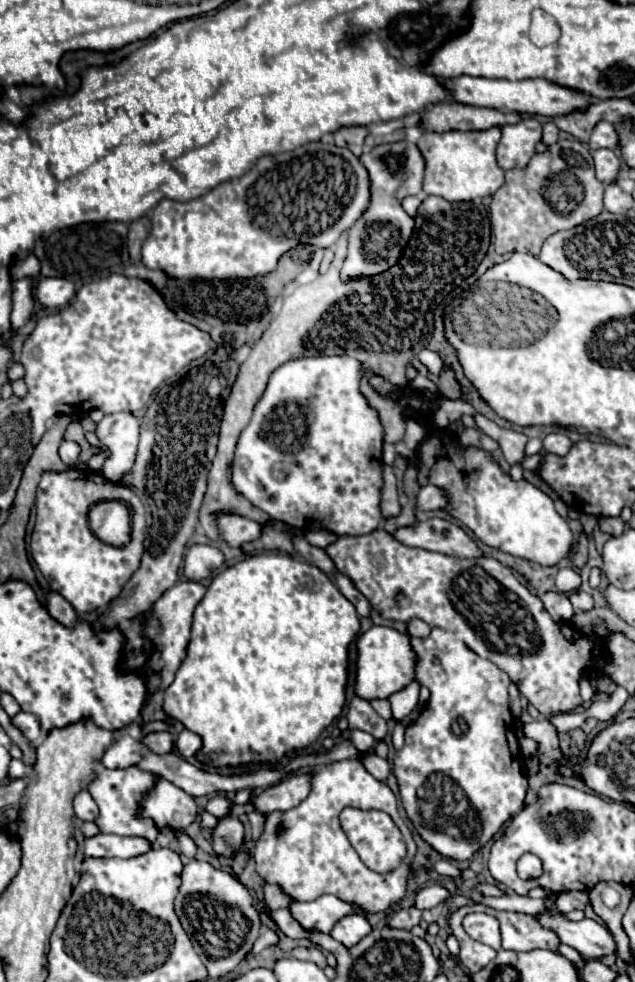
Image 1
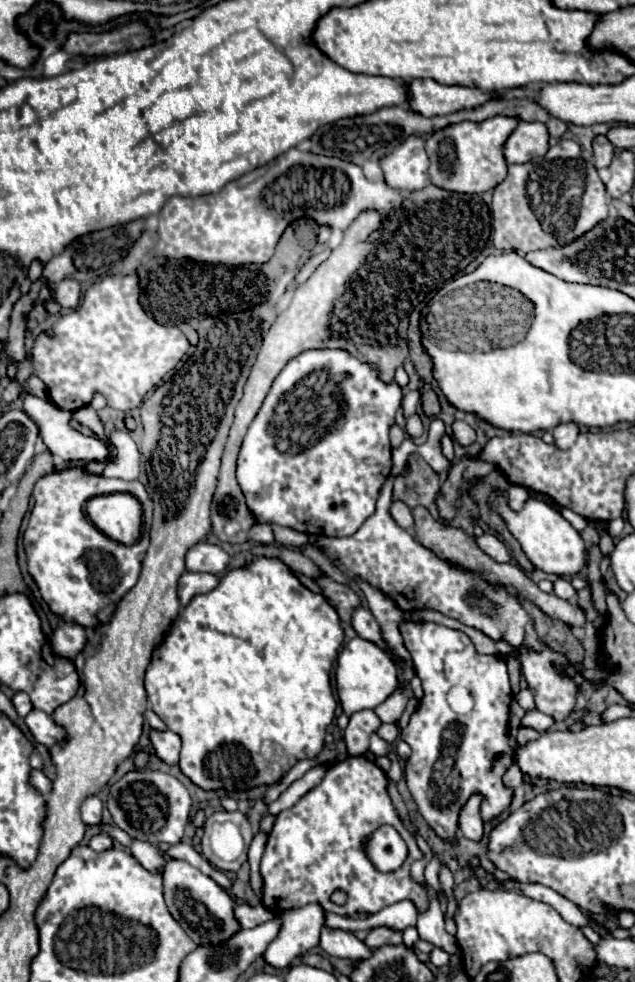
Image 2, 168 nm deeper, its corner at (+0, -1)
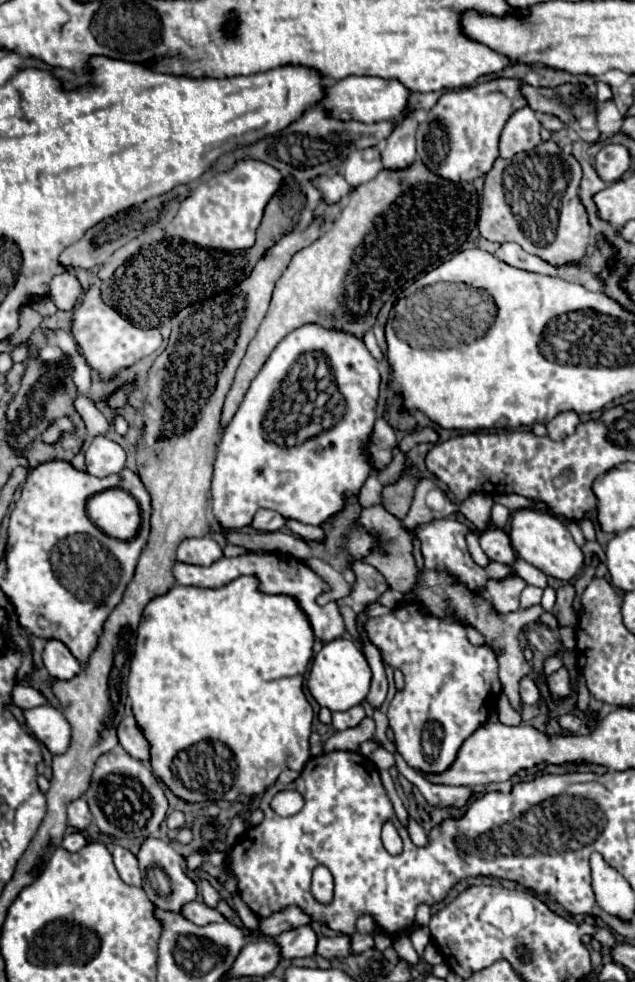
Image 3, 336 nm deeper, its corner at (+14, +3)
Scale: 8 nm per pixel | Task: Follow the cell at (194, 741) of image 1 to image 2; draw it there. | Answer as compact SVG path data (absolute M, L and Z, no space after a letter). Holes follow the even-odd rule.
M150 730L150 746L154 750L154 756L160 758L166 764L178 764L180 756L180 736L170 730Z

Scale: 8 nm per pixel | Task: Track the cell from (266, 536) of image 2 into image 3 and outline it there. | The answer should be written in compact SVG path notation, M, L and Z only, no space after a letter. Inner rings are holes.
M258 510L254 520L252 520L252 528L258 530L258 532L278 532L282 530L286 524L286 520L278 514L278 512L272 512L272 510Z

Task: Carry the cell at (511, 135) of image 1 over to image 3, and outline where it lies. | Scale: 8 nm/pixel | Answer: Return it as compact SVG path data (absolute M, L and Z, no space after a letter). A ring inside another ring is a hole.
M528 106L520 108L506 122L500 136L500 158L512 158L518 152L532 150L540 140L540 122L536 120L536 112Z

